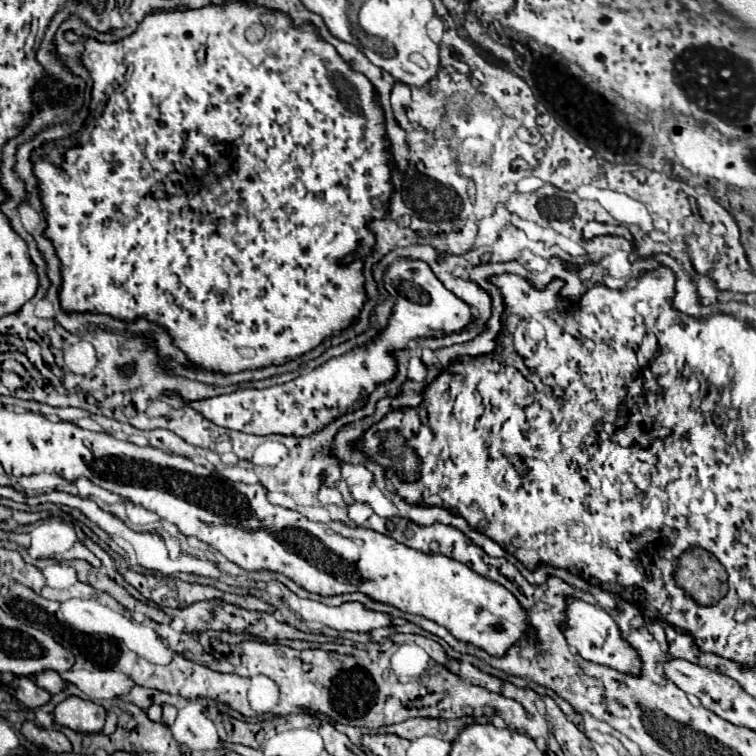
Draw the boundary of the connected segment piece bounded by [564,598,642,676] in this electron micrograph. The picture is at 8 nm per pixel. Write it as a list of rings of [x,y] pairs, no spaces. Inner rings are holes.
[[[568,598],[568,620],[564,622],[564,636],[568,644],[584,658],[596,664],[604,664],[608,668],[614,668],[622,674],[630,676],[642,676],[642,660],[640,654],[632,648],[632,644],[622,636],[618,624],[614,618],[592,604],[586,604],[582,600],[572,600]]]

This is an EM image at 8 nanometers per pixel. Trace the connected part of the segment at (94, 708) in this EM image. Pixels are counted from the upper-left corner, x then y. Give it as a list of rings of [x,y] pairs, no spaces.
[[[68,696],[60,704],[56,704],[52,716],[58,726],[66,726],[80,734],[94,734],[102,730],[104,720],[106,720],[106,710],[104,706],[92,700]]]

